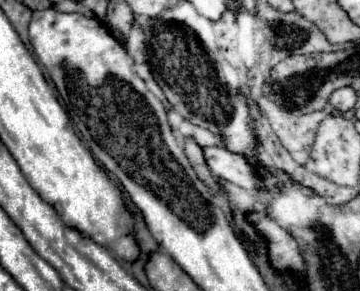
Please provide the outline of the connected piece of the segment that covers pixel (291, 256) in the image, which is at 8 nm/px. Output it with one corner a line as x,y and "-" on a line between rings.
250,213
248,221
256,225
256,229
268,239
270,249
270,263
278,269
290,269
298,275
304,273
304,259
298,249
298,243
292,239
288,231
284,231
274,219
270,219
266,213

